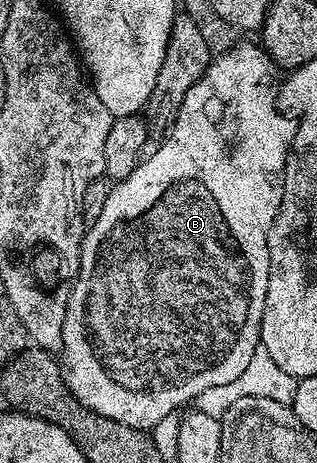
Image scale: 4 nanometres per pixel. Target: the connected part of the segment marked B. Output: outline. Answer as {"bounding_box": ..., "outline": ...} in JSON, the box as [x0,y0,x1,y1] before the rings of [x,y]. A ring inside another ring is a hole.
{"bounding_box":[59,43,297,431],"outline":[[[238,43],[226,53],[216,54],[210,60],[205,74],[189,88],[177,106],[172,118],[173,134],[158,144],[155,155],[145,157],[137,164],[135,171],[127,175],[127,179],[116,182],[110,188],[99,221],[86,228],[85,236],[81,238],[81,262],[77,278],[69,287],[67,313],[63,319],[63,339],[59,350],[59,364],[65,386],[83,407],[107,419],[115,419],[115,423],[152,431],[164,417],[174,416],[179,405],[192,402],[200,393],[207,391],[207,387],[231,383],[231,379],[239,379],[239,375],[247,371],[247,363],[251,363],[251,355],[255,355],[261,340],[263,303],[267,299],[269,274],[269,225],[281,205],[281,189],[269,173],[280,174],[284,170],[285,158],[289,156],[289,151],[293,148],[293,137],[297,134],[297,121],[279,108],[277,73],[279,74],[279,66],[257,43]]]}

